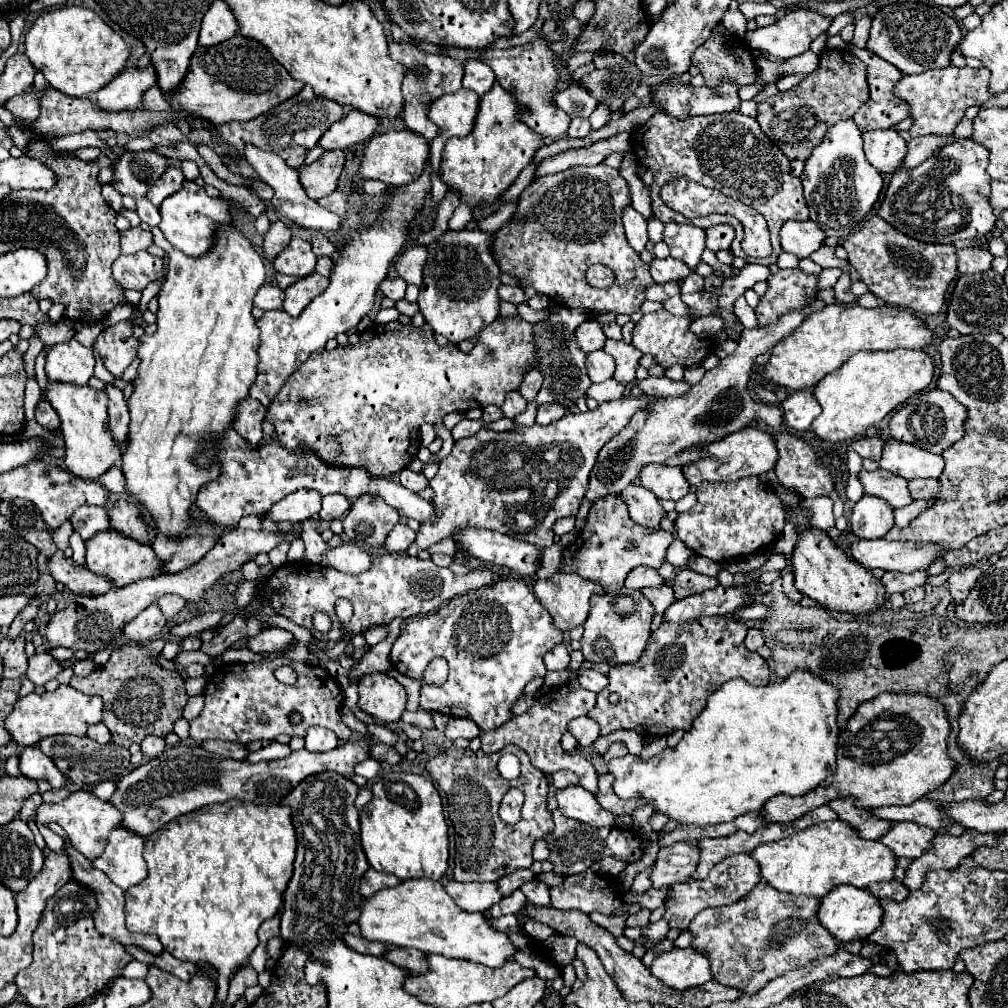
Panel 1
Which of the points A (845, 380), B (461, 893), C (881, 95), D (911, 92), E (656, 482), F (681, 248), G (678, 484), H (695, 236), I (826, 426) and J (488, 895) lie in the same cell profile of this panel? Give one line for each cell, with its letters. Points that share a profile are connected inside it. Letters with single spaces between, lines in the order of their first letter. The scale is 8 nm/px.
A I
B J
C
D
E G
F H

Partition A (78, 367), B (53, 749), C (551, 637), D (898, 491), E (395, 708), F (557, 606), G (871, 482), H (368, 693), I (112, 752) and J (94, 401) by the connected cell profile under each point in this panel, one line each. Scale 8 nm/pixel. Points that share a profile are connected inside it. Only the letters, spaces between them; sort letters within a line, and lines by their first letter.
A
B I
C
D G
E H
F
J

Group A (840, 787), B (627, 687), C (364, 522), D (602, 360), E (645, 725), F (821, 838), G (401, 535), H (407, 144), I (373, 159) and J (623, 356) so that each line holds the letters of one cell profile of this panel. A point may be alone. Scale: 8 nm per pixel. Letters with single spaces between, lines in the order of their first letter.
A
B E
C
D
F
G
H I
J

